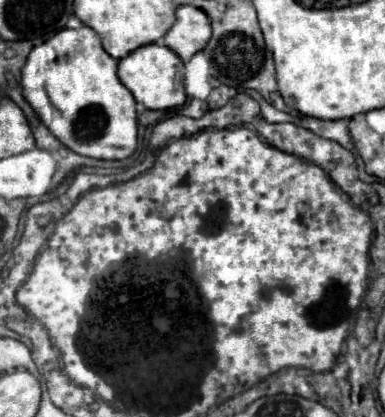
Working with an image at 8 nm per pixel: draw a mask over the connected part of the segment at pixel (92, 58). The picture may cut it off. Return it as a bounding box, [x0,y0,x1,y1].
[20,26,138,160]

